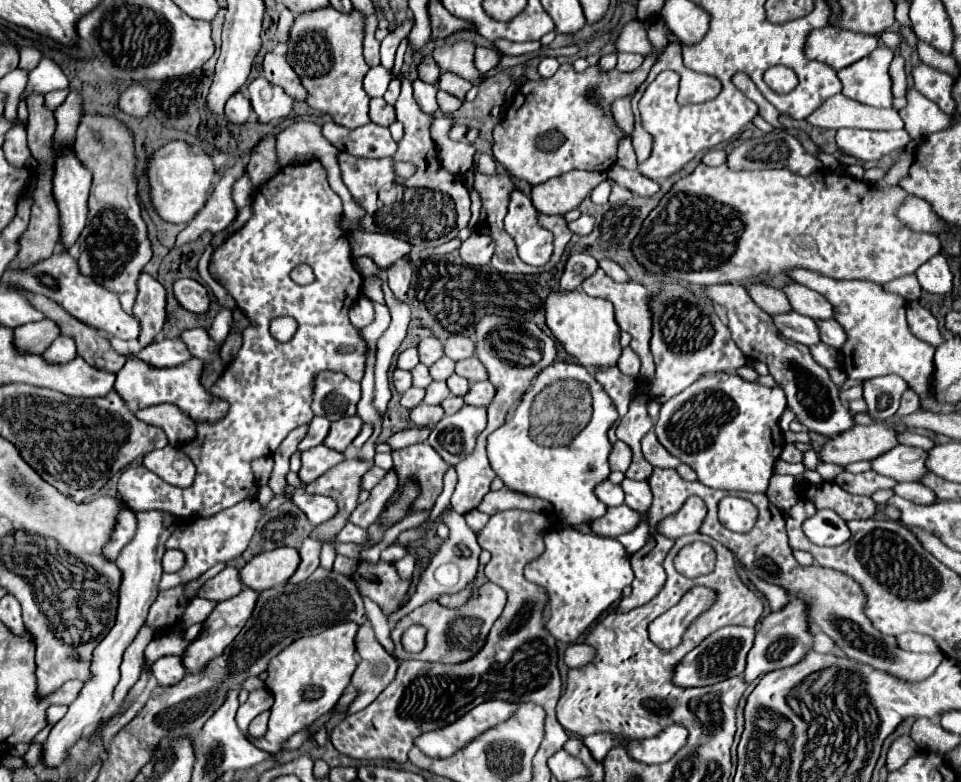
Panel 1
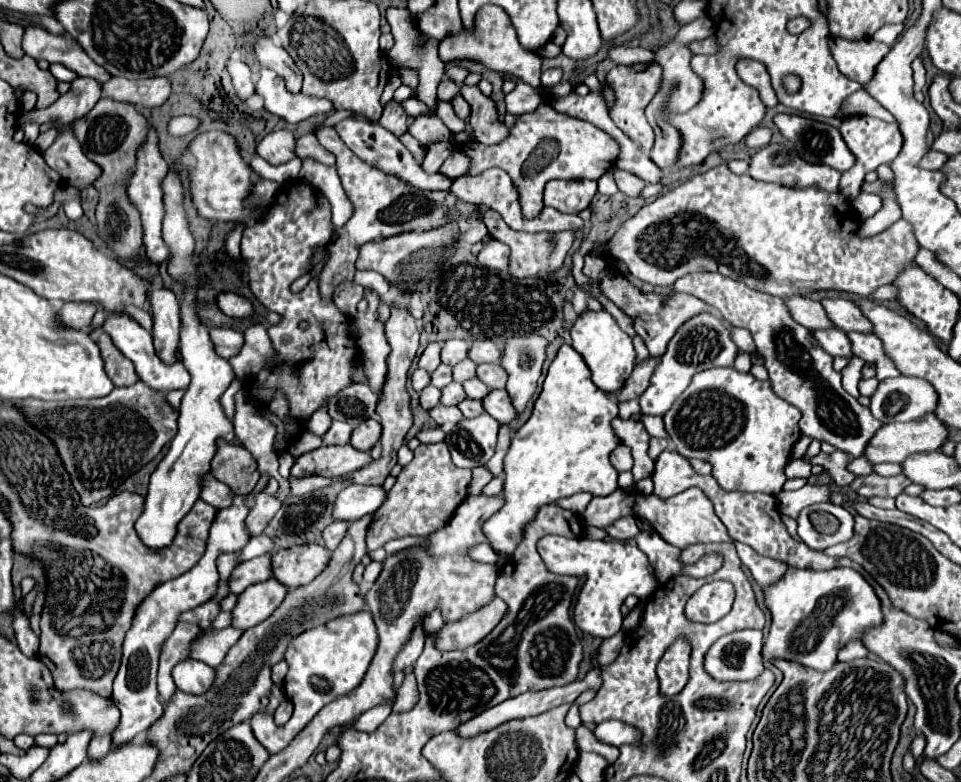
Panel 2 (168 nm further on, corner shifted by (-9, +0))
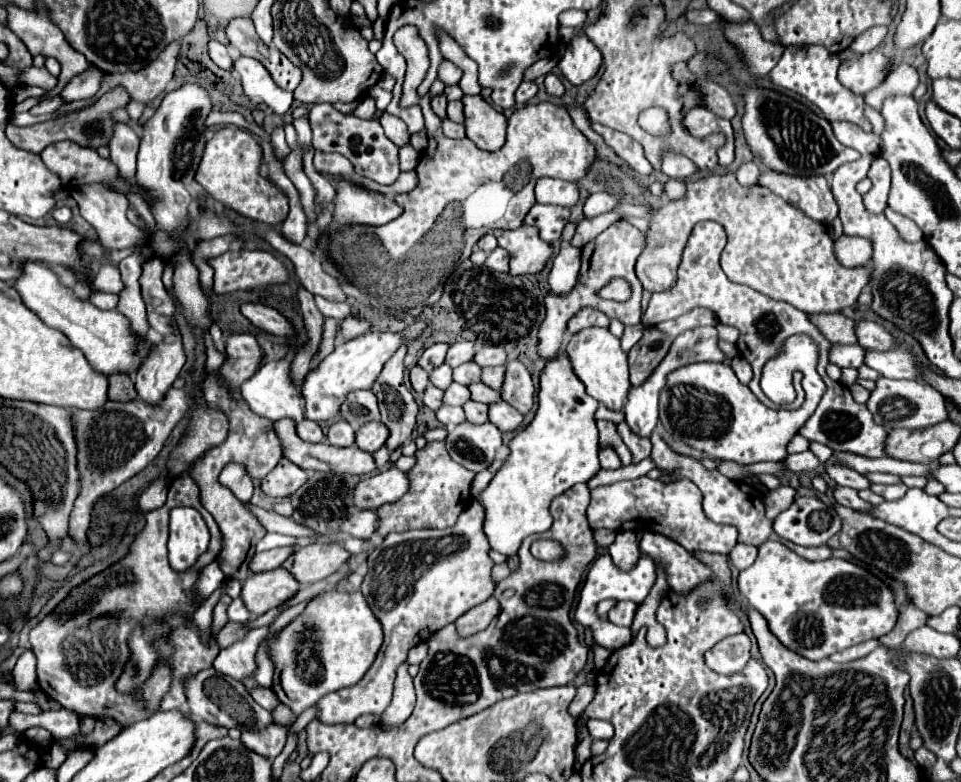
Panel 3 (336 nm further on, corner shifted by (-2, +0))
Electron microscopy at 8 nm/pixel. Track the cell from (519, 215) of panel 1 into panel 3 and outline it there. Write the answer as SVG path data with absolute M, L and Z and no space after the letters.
M535 203L527 213L524 224L533 225L539 229L539 237L547 243L559 241L561 231L569 221L569 209L559 205L541 205Z

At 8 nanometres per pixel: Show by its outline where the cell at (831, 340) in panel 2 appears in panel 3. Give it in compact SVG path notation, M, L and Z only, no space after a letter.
M833 345L829 359L841 369L845 367L859 369L861 365L865 365L865 349L861 349L861 345Z

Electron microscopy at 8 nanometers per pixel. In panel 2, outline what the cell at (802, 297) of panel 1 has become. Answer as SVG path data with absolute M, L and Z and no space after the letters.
M836 297L836 299L822 299L820 301L828 319L840 327L842 331L850 333L850 331L862 331L862 333L870 333L872 331L872 325L870 321L860 313L860 309L848 301L848 299L842 299L842 297Z

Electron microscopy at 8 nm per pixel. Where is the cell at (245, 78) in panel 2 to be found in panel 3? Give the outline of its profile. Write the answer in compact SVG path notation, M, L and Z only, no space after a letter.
M209 39L209 57L211 57L221 69L231 71L231 67L233 67L231 53L229 53L229 49L227 49L223 43L219 43L217 39Z

